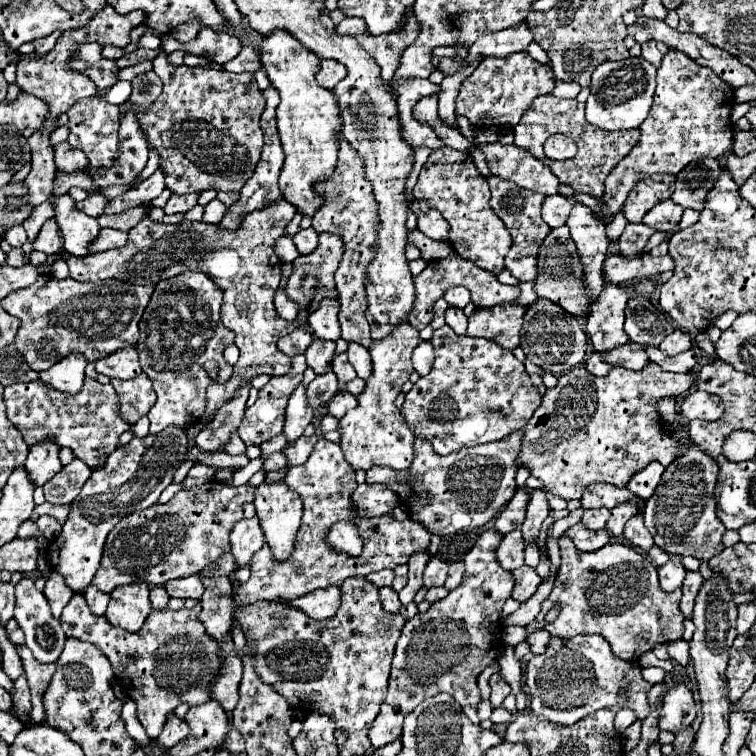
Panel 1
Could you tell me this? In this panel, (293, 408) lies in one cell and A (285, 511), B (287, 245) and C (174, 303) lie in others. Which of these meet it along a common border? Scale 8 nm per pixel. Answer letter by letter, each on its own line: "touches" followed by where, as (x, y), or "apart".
A: apart
B: apart
C: apart

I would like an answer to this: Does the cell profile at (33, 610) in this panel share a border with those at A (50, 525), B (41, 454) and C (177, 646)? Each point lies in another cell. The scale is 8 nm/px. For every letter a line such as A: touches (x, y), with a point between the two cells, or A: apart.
A: apart
B: apart
C: touches (62, 629)

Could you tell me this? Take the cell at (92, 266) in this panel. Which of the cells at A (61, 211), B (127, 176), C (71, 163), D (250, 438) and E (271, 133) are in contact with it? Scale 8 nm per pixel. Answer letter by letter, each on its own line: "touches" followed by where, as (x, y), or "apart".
A: touches (75, 255)
B: apart
C: apart
D: touches (287, 370)
E: touches (248, 213)

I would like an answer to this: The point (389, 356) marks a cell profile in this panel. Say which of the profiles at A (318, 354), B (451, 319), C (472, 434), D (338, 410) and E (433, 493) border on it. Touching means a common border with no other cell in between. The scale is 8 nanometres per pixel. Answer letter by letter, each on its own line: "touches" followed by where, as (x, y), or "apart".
A: apart
B: apart
C: touches (406, 423)
D: touches (351, 409)
E: touches (392, 468)

